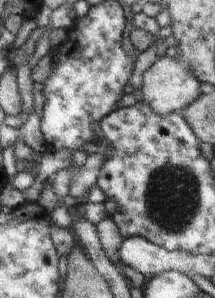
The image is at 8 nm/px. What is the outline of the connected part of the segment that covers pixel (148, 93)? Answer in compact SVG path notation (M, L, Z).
M166 55L144 72L139 97L164 116L185 109L198 99L197 80L177 59Z

